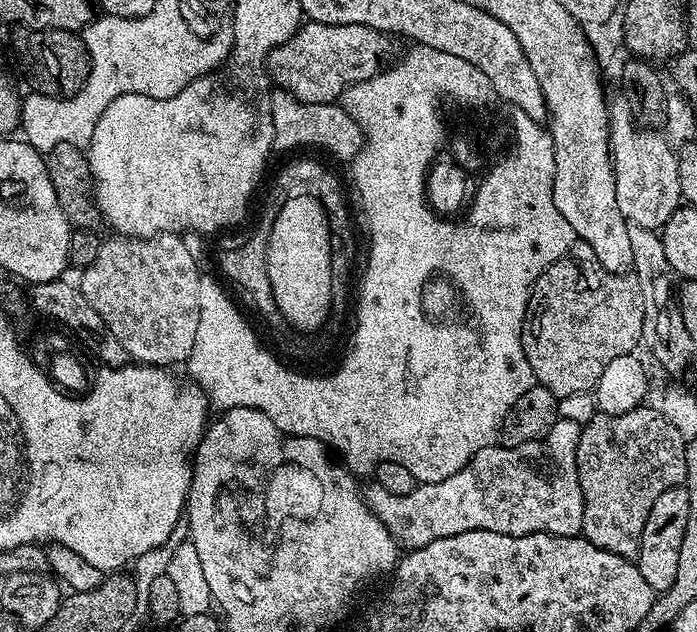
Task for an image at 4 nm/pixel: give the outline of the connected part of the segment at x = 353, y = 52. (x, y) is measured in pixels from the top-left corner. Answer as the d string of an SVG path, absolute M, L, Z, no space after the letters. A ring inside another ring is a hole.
M301 23L300 28L282 46L270 49L266 71L271 83L277 89L289 92L307 104L335 104L350 86L378 75L389 63L388 55L392 52L389 33L379 32L370 26L361 24L317 24Z

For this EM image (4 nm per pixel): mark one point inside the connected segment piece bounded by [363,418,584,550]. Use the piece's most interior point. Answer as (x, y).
(531, 488)

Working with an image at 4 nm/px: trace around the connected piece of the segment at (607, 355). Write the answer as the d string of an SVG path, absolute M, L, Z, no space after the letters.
M577 242L572 245L567 256L563 256L558 262L554 262L536 279L536 285L532 287L532 293L528 299L528 309L524 315L520 337L522 338L522 350L526 354L526 362L530 362L533 381L541 384L543 388L550 390L550 394L554 394L559 398L561 396L569 396L570 394L592 392L596 387L598 378L602 378L602 370L606 370L606 366L610 366L610 362L614 362L614 358L631 356L637 351L636 347L638 349L641 347L644 339L644 335L642 334L643 325L644 295L642 294L642 286L638 286L635 275L606 270L606 266L602 266L602 262L598 262L598 258L594 258L594 250L590 250L588 244Z

